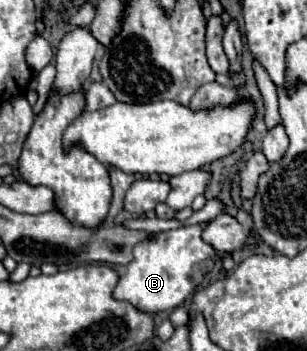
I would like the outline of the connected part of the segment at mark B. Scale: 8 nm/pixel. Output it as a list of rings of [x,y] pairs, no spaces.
[[[208,222],[180,226],[168,232],[154,232],[150,238],[138,242],[134,246],[134,260],[126,266],[126,274],[120,276],[114,298],[126,300],[148,314],[172,312],[178,308],[188,296],[196,292],[196,286],[216,262],[216,250],[202,240],[204,226],[208,226]]]

